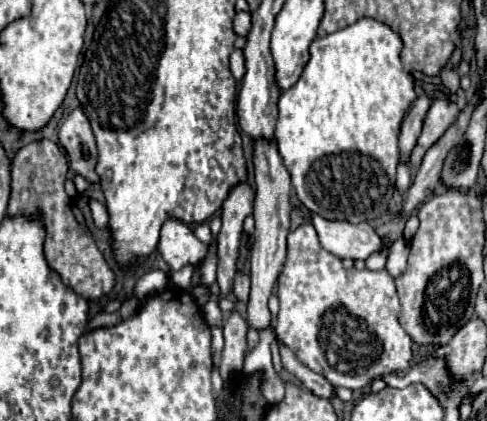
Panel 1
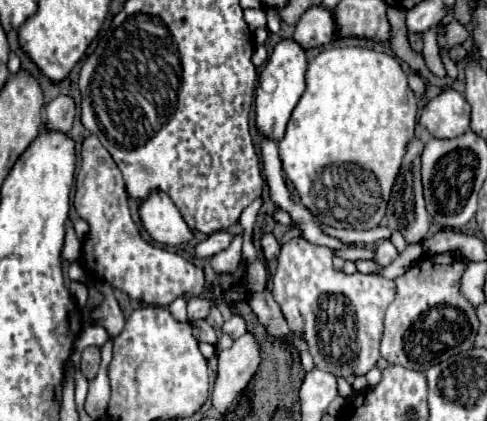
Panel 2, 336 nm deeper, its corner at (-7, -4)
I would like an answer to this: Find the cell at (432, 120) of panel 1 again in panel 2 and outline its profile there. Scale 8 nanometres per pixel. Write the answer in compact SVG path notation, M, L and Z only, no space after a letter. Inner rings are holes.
M446 89L428 101L420 115L420 125L426 127L436 139L454 139L468 129L468 123L470 107L454 89Z

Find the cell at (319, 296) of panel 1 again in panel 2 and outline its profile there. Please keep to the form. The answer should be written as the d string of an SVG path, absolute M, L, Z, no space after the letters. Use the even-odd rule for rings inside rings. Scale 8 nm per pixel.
M294 237L282 245L272 279L272 295L290 331L308 343L316 367L352 381L366 375L380 359L384 313L396 297L392 279L366 273L344 273L332 265L332 249Z

